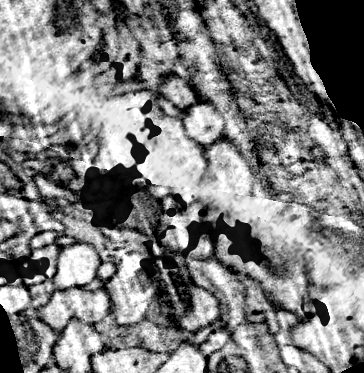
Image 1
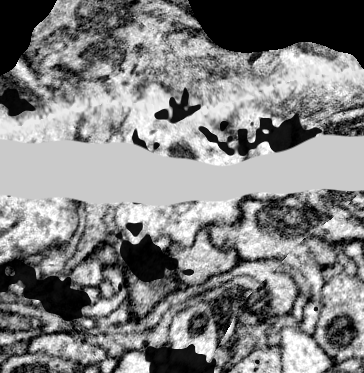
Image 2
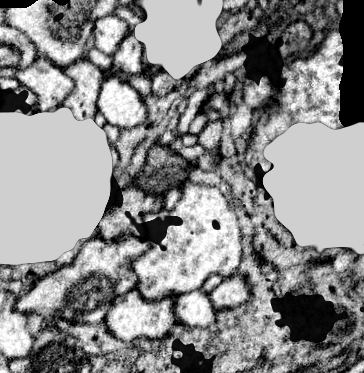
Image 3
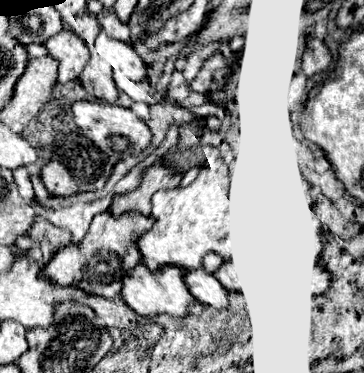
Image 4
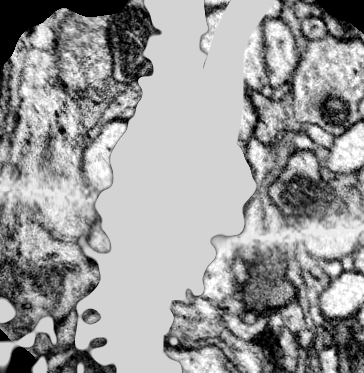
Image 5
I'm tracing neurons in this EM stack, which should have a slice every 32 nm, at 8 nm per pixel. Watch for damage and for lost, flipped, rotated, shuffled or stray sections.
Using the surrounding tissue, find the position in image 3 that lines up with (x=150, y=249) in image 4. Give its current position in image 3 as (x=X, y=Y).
(x=153, y=273)

